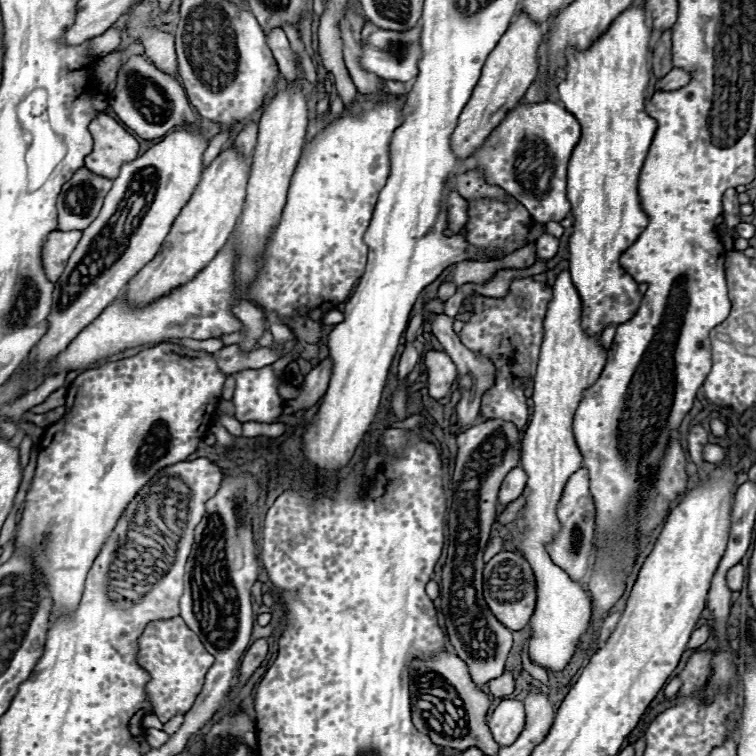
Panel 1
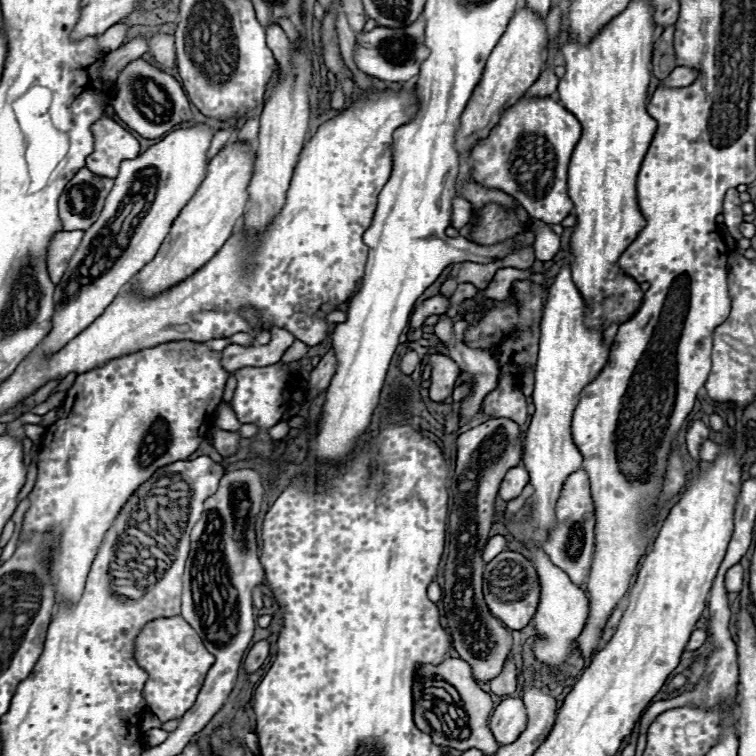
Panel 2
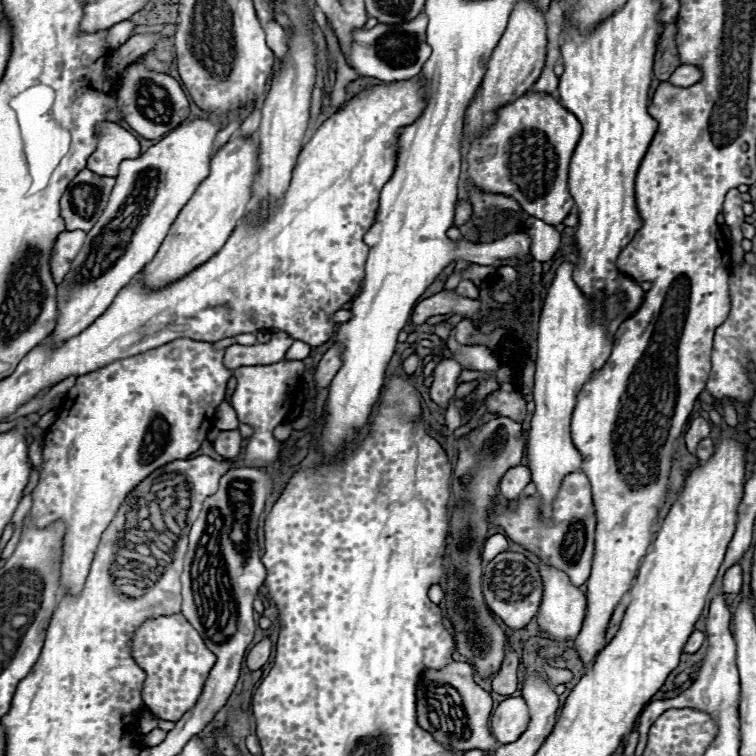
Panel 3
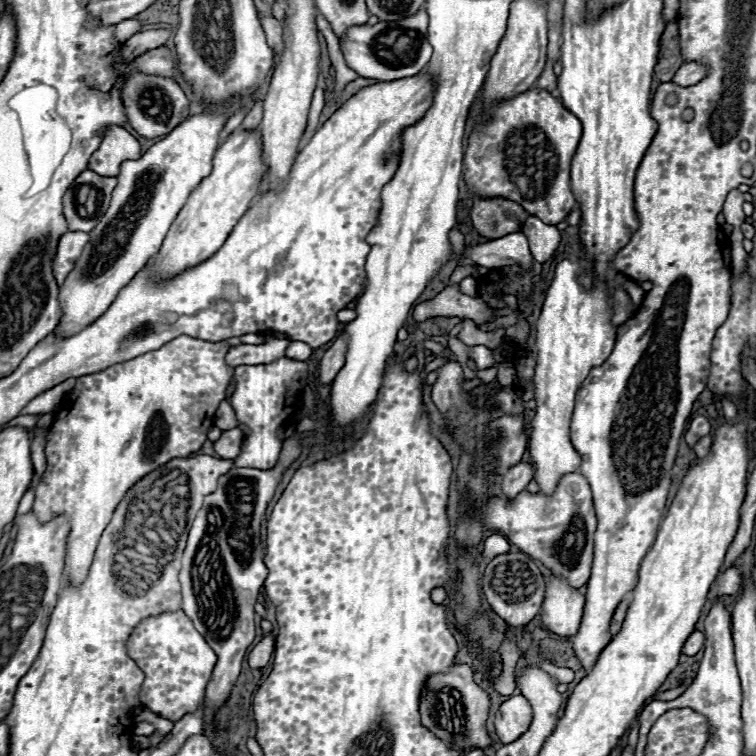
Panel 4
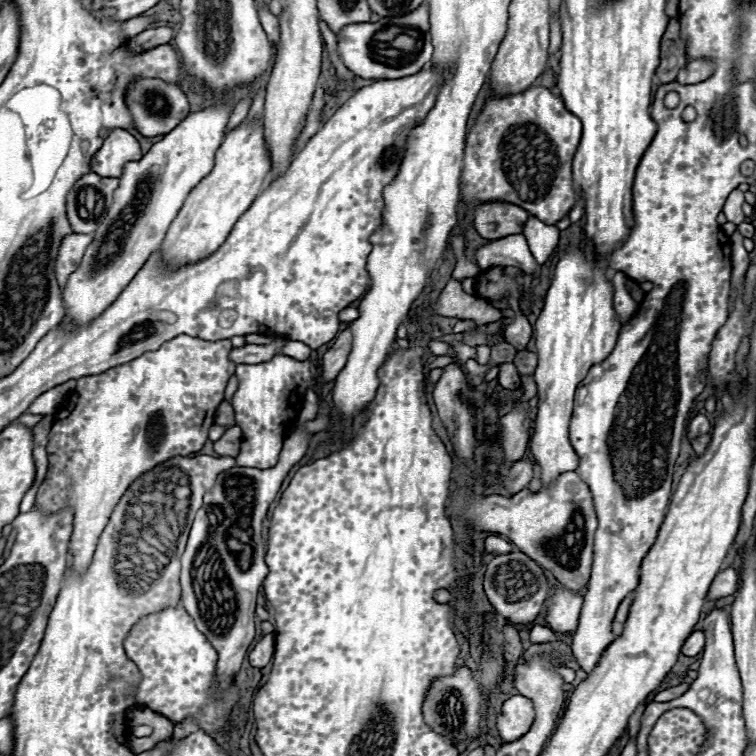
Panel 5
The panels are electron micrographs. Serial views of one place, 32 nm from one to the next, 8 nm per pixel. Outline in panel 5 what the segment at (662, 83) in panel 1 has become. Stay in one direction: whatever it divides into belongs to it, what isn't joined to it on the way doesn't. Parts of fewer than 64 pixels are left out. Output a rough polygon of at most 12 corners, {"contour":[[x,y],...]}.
{"contour":[[692,60],[676,82],[698,84],[714,72],[710,60]]}

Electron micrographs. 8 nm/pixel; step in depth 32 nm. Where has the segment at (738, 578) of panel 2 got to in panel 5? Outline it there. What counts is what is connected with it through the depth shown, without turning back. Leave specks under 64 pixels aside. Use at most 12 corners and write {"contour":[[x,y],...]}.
{"contour":[[726,568],[714,578],[708,600],[734,594],[740,576]]}

